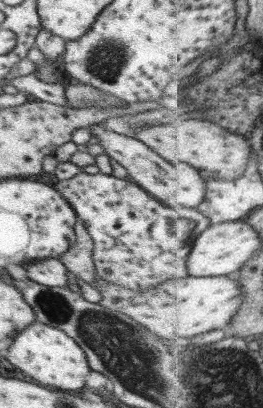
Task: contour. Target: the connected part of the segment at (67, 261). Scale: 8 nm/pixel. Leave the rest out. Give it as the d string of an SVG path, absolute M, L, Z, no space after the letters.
M80 221L74 223L73 231L75 234L74 244L59 254L58 259L67 271L74 274L75 278L84 280L86 284L97 290L97 286L93 282L95 268L91 259L92 239Z

